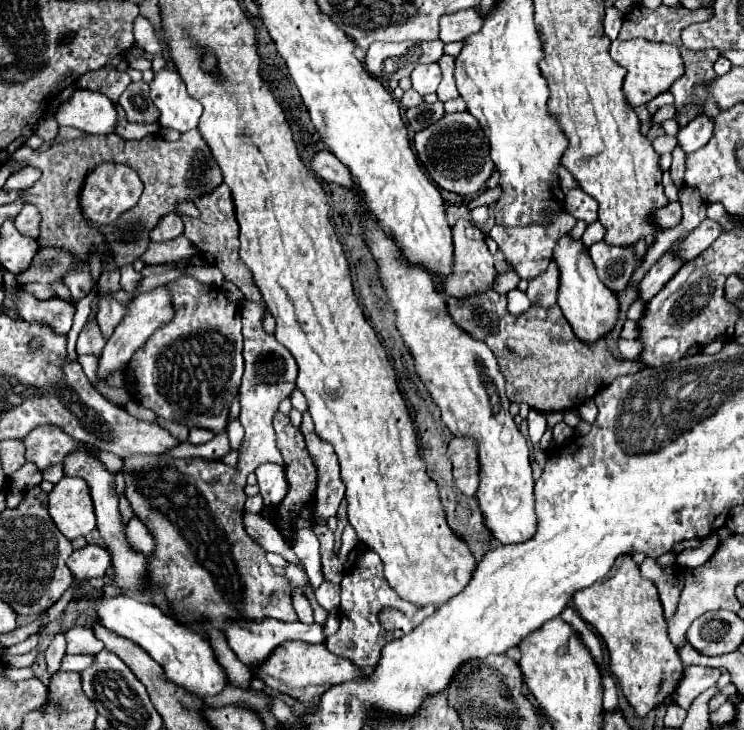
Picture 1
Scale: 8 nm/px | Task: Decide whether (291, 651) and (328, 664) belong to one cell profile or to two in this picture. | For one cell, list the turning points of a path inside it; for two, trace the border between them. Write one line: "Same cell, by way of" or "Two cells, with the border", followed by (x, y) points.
Same cell, by way of (313, 658)

